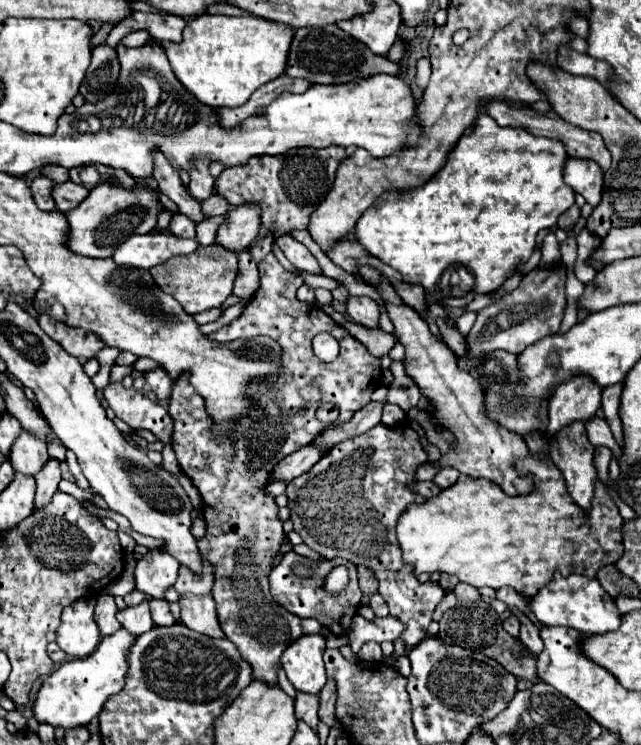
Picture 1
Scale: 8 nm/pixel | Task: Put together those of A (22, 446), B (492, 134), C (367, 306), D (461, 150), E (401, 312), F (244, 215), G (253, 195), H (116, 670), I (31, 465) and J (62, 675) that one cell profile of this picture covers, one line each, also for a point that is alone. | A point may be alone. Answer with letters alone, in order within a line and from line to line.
A I
B D
C
E
F
G
H J

